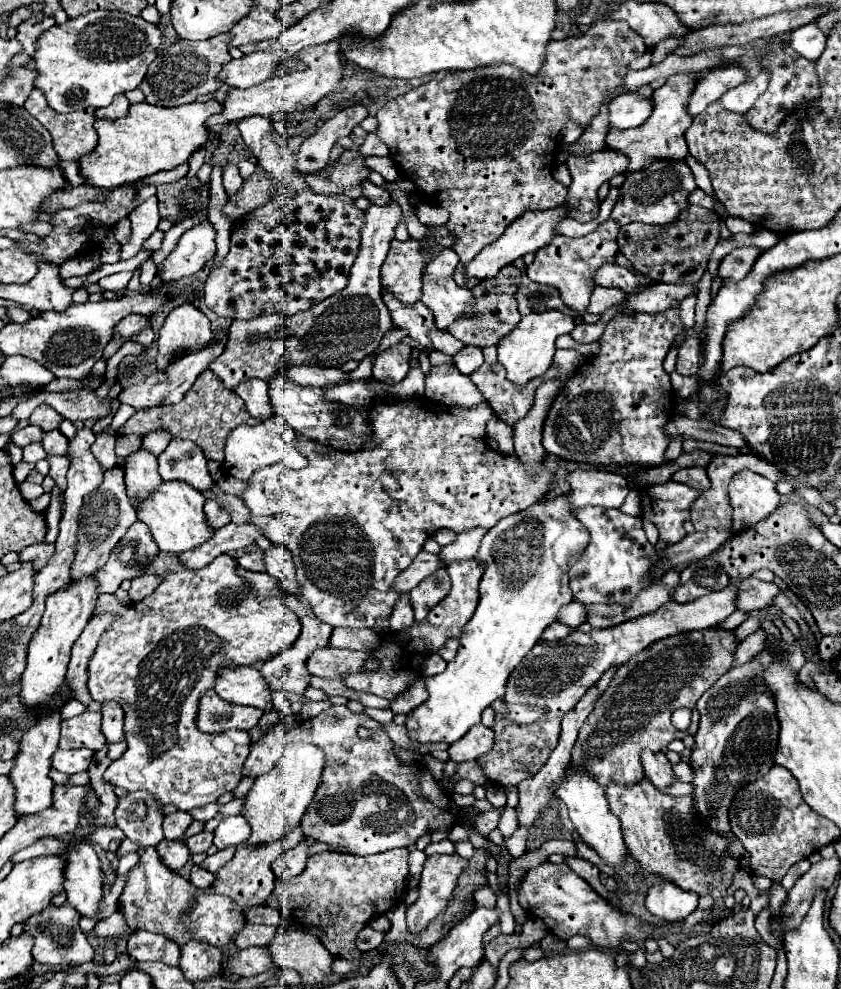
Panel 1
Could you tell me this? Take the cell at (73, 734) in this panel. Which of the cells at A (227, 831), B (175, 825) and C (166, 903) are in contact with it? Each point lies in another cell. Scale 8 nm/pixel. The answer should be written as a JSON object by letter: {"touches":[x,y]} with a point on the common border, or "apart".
{"A":"apart","B":"apart","C":"apart"}

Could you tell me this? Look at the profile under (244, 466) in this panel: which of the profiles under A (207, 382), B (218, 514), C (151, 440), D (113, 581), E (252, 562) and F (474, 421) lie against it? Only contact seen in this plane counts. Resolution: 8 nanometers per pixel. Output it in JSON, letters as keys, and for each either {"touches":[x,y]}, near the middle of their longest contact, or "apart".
{"A":{"touches":[230,432]},"B":"apart","C":"apart","D":"apart","E":"apart","F":{"touches":[303,454]}}

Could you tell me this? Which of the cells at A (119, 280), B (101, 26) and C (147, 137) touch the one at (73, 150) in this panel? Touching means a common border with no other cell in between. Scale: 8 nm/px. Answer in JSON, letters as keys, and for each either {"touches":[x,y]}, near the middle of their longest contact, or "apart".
{"A":"apart","B":{"touches":[55,109]},"C":{"touches":[97,141]}}

